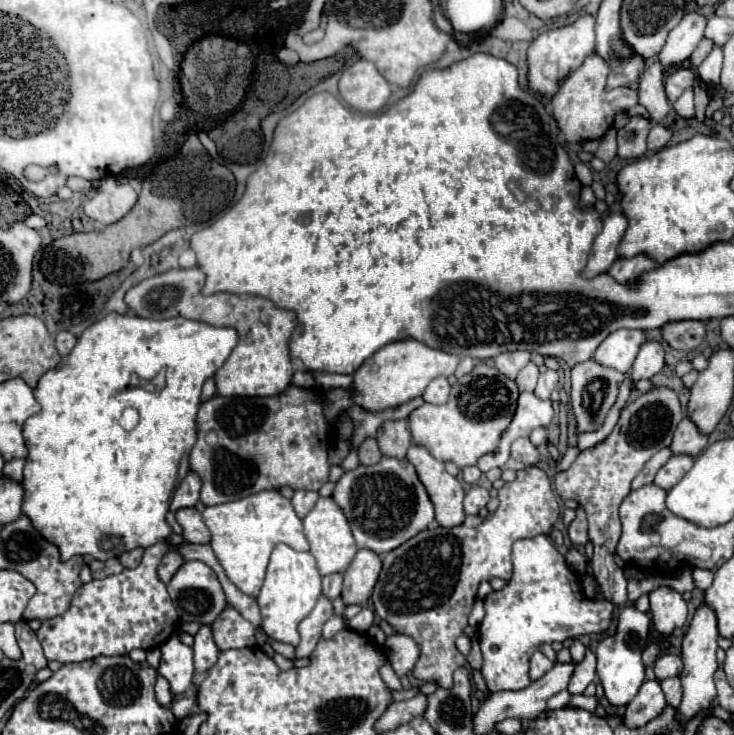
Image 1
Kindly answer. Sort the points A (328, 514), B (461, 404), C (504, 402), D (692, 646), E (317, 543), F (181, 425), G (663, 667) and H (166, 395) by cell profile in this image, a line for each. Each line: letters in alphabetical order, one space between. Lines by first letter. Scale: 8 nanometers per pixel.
A E
B C
D
F H
G

